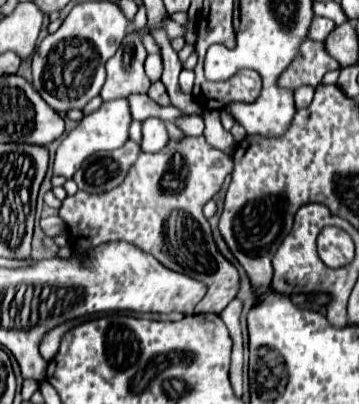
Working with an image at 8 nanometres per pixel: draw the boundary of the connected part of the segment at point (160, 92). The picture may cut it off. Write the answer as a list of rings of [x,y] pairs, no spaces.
[[[155,81],[149,89],[149,97],[159,105],[169,105],[169,95],[165,91],[165,85],[161,81]]]

